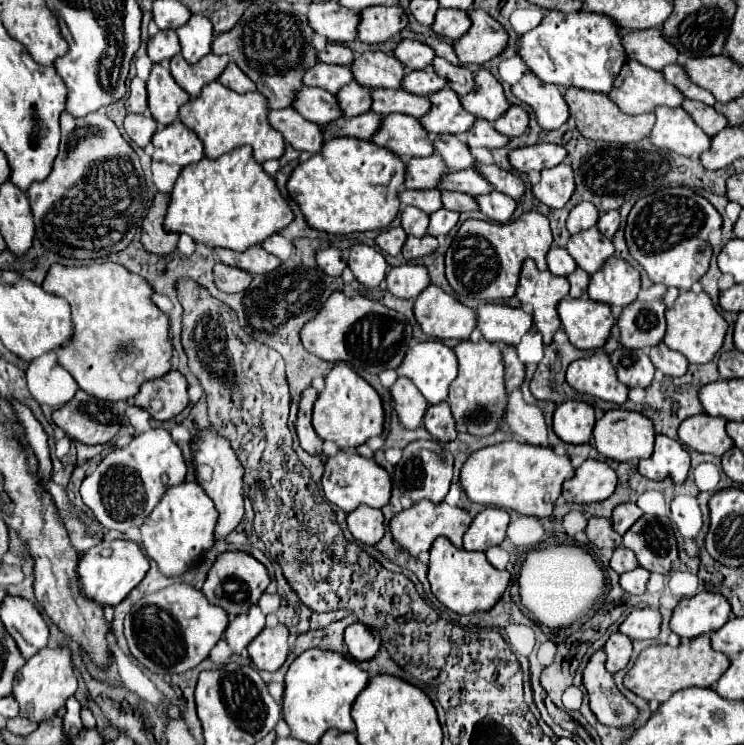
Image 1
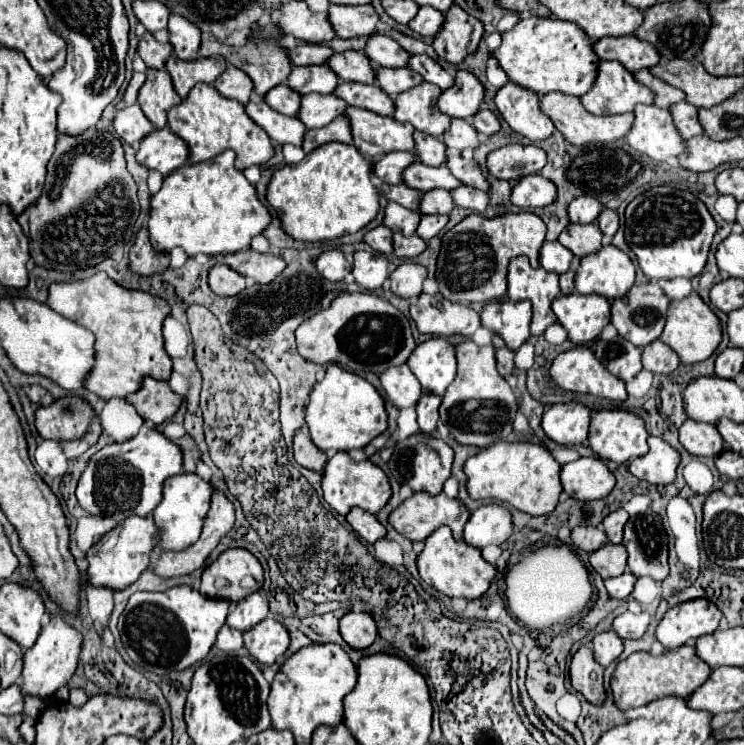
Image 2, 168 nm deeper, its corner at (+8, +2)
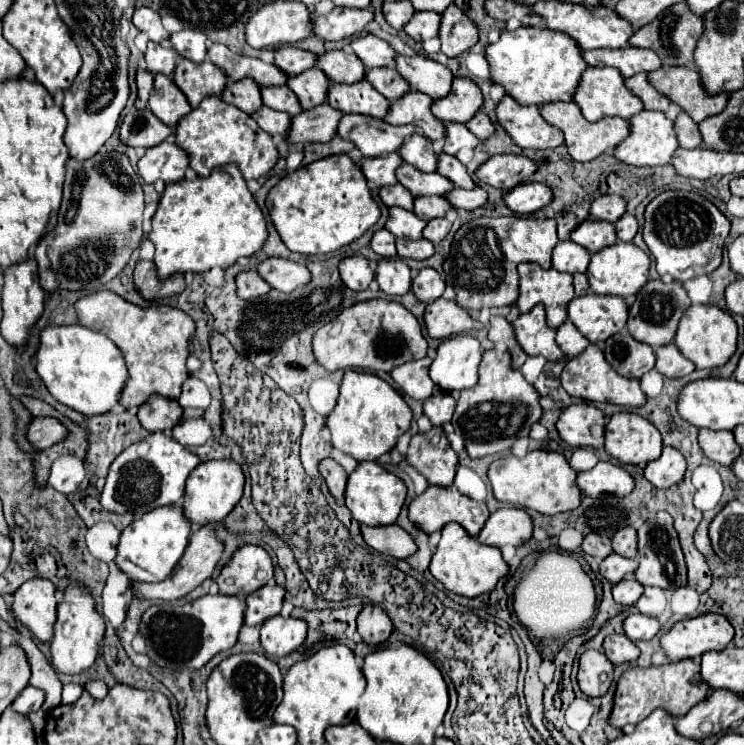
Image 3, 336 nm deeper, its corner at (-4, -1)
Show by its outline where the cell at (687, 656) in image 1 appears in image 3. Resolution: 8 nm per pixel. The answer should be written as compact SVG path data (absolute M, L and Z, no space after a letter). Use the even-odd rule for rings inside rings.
M678 661L676 665L660 665L660 667L630 667L622 673L616 695L614 709L610 715L610 725L622 729L624 725L636 725L646 719L654 709L664 709L672 717L686 715L696 703L700 703L708 695L708 687L700 681L700 665L696 661Z

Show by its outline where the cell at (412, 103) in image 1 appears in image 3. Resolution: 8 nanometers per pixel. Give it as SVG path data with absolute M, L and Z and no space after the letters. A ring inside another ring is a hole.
M364 79L352 85L330 83L326 101L340 113L360 113L376 119L384 119L384 113L388 113L390 105L390 101L376 89L372 89Z

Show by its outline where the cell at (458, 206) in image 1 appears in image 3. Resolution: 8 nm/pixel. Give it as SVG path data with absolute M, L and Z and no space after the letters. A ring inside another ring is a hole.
M416 197L414 199L414 213L424 219L424 221L430 221L430 219L436 219L436 217L444 217L444 213L450 209L448 201L444 201L444 197Z

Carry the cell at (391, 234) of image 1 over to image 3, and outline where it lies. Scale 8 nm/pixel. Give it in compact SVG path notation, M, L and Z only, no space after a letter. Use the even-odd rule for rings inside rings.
M380 229L374 233L372 241L370 241L370 247L374 253L378 253L380 257L396 257L396 247L394 247L394 235L386 229Z

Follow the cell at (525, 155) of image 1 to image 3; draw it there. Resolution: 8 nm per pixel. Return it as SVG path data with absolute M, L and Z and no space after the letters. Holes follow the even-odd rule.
M494 155L476 169L476 177L502 191L510 191L526 181L536 171L536 165L528 157L520 155Z

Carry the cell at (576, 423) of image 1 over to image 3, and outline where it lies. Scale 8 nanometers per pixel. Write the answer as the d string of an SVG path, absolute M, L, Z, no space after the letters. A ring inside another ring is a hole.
M590 403L570 405L562 411L558 423L558 433L562 441L572 447L602 447L606 417L600 409Z

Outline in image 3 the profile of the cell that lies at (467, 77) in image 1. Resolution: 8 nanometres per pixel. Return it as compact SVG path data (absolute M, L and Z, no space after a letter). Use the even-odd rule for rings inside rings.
M396 55L396 71L400 77L404 77L410 85L410 89L428 93L432 99L440 99L448 95L448 89L452 85L452 73L442 63L422 57L422 55Z

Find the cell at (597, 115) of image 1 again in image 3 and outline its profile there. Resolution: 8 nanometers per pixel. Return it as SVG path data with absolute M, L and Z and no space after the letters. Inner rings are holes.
M560 101L560 103L542 105L540 113L542 113L544 121L548 121L550 125L558 127L564 133L564 145L568 149L568 155L574 161L580 161L580 163L592 161L598 155L612 151L614 145L618 145L620 141L624 141L624 137L628 137L628 121L626 119L620 119L620 117L602 117L600 121L590 123L590 121L586 121L582 117L582 113L580 113L580 109L576 107L574 101L568 101L568 103Z

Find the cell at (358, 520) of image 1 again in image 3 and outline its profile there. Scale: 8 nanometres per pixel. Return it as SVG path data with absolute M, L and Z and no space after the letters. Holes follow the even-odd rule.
M362 525L362 537L366 545L372 547L374 551L396 559L408 559L418 549L414 539L398 525L390 525L386 529L372 529Z

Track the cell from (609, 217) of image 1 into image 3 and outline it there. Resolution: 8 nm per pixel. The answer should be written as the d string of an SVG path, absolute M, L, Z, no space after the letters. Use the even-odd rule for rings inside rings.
M626 213L626 215L624 215L620 221L616 221L614 225L616 225L616 233L618 233L618 239L620 239L620 241L632 241L634 235L636 235L636 231L638 231L638 221L636 221L636 217L630 215L630 213Z

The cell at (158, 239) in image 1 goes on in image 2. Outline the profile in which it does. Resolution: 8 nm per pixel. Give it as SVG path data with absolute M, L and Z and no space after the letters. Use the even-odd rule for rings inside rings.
M140 228L136 234L136 242L130 248L130 268L142 276L150 276L154 272L164 272L170 266L170 256L164 252L156 252L150 244L148 228Z

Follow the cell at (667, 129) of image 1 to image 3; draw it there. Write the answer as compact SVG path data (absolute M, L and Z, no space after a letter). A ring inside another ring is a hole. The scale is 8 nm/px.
M640 111L634 117L630 117L630 135L616 145L614 159L634 167L658 167L658 165L668 165L676 149L678 145L672 121L666 119L666 115L660 111Z

